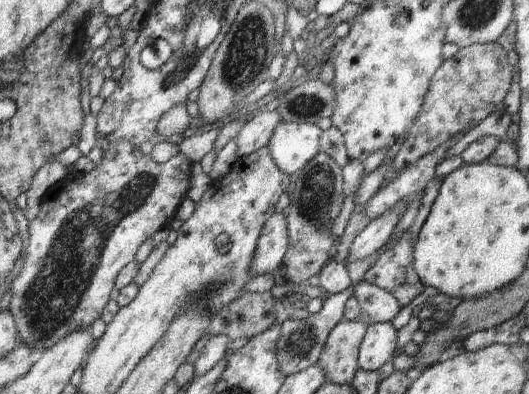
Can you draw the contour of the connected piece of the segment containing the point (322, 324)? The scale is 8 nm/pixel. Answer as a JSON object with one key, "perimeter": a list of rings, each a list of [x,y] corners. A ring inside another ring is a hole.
{"perimeter":[[[357,281],[353,282],[346,291],[339,294],[324,292],[324,295],[322,295],[320,293],[322,307],[316,313],[306,313],[304,305],[299,305],[298,308],[288,307],[289,318],[281,325],[281,334],[277,341],[277,347],[280,348],[277,351],[277,358],[286,377],[317,363],[330,332],[337,323],[343,320],[345,303],[349,297],[353,296],[353,285],[356,285],[356,283]]]}

